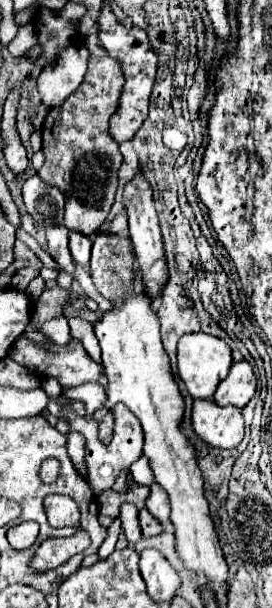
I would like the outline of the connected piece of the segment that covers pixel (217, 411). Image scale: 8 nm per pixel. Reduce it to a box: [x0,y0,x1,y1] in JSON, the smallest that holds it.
[193,400,243,448]

